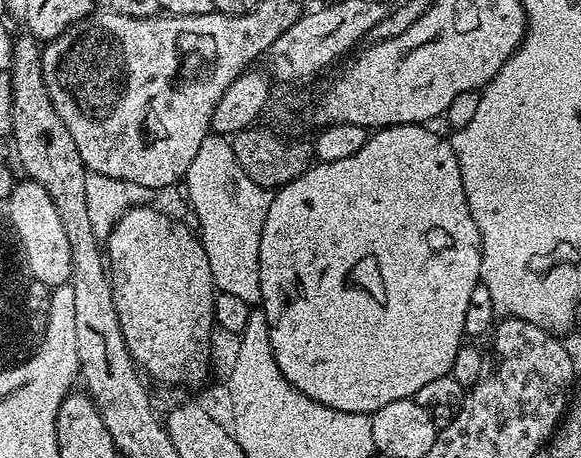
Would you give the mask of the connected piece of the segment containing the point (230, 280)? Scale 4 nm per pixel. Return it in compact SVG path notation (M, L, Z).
M213 133L200 141L200 150L188 165L186 199L198 218L197 234L208 253L208 265L218 291L235 294L251 307L262 300L260 291L260 237L268 217L271 192L254 184L237 163L231 140Z

